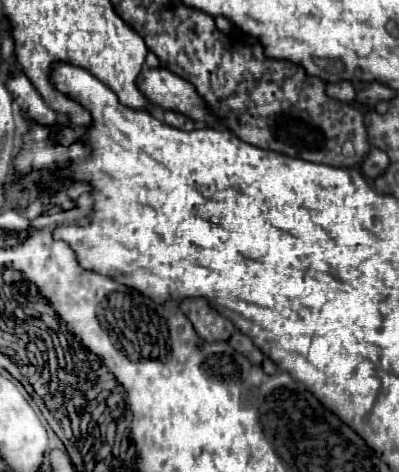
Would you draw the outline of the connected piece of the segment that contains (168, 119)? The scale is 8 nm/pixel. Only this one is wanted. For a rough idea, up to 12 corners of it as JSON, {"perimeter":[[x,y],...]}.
{"perimeter":[[165,111],[165,123],[183,129],[195,129],[189,117]]}

